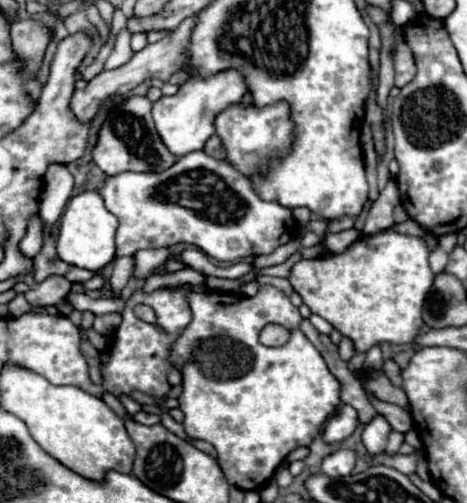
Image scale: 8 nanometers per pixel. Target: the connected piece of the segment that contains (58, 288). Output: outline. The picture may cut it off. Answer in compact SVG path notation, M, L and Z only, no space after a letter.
M54 275L54 277L48 277L46 281L42 281L40 285L36 285L34 289L30 289L26 293L26 301L32 307L40 307L40 305L42 307L46 307L46 305L56 307L66 299L66 295L70 293L70 287L72 287L72 283L68 279Z

